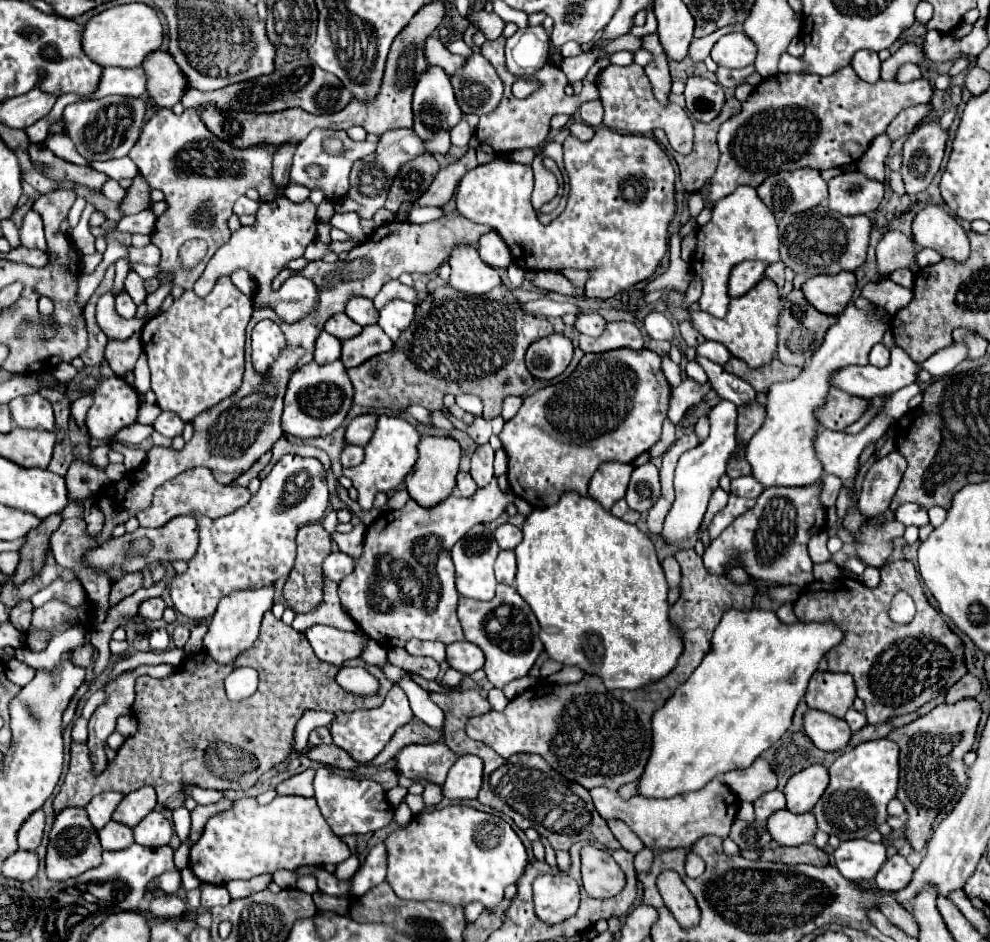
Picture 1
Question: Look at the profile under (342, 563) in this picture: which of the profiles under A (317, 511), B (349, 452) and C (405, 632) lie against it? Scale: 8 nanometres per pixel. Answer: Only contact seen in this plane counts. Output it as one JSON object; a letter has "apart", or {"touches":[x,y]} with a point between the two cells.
{"A":"apart","B":"apart","C":{"touches":[349,573]}}

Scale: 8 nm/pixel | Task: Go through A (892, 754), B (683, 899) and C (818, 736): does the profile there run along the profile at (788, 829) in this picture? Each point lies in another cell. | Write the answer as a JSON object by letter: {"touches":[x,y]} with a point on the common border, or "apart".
{"A":{"touches":[816,820]},"B":"apart","C":"apart"}

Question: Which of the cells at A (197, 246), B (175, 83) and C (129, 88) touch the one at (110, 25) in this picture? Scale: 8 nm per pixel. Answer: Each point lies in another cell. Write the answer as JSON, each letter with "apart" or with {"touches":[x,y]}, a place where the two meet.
{"A":"apart","B":{"touches":[148,54]},"C":{"touches":[122,67]}}

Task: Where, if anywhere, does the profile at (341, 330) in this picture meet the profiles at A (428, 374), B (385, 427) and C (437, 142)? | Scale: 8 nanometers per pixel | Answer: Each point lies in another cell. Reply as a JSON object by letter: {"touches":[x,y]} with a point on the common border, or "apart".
{"A":"apart","B":"apart","C":"apart"}

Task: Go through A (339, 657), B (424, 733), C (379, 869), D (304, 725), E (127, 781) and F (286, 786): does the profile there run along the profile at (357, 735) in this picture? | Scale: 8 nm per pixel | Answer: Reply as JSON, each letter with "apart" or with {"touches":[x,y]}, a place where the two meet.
{"A":"apart","B":{"touches":[391,737]},"C":"apart","D":{"touches":[333,719]},"E":{"touches":[368,708]},"F":"apart"}

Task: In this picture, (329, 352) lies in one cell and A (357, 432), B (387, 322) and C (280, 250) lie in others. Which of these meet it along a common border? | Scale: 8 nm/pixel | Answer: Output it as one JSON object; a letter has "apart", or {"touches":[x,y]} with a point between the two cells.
{"A":"apart","B":"apart","C":"apart"}

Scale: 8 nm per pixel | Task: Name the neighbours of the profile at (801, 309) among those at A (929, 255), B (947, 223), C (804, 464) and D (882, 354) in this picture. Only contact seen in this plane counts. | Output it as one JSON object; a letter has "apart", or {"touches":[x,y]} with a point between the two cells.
{"A":"apart","B":"apart","C":{"touches":[821,341]},"D":"apart"}

